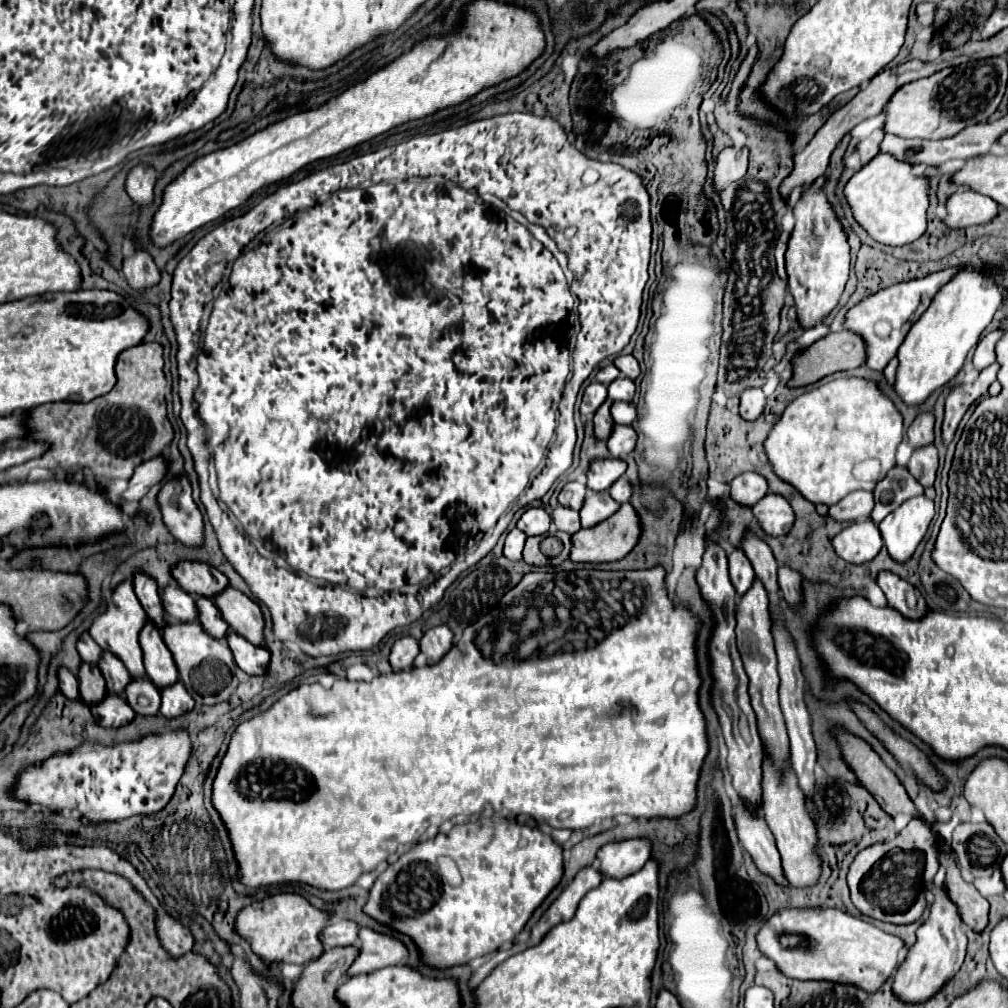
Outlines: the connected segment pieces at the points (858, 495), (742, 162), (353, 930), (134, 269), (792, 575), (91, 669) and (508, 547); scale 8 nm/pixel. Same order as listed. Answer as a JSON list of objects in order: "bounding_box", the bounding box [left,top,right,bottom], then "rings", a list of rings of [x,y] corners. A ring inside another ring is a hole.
[{"bounding_box":[829,490,873,522],"rings":[[[855,490],[853,494],[847,494],[841,502],[833,504],[829,508],[829,516],[841,522],[849,522],[869,518],[871,510],[873,510],[873,494],[865,490]]]},{"bounding_box":[713,146,749,192],"rings":[[[729,146],[719,152],[715,176],[713,176],[713,186],[717,192],[725,190],[731,182],[743,178],[747,170],[747,156],[749,156],[747,150],[735,148],[735,146]]]},{"bounding_box":[321,920,359,948],"rings":[[[335,920],[327,926],[325,934],[321,934],[321,940],[327,948],[331,946],[351,946],[359,936],[359,924],[351,920]]]},{"bounding_box":[123,248,159,290],"rings":[[[137,248],[133,256],[123,258],[123,276],[127,278],[129,286],[135,290],[143,290],[159,282],[159,268],[153,262],[153,256],[143,248]]]},{"bounding_box":[777,566,801,604],"rings":[[[779,566],[777,572],[779,578],[779,588],[785,594],[785,600],[789,604],[799,602],[799,592],[801,592],[801,574],[797,574],[797,570],[789,570],[787,566]]]},{"bounding_box":[79,664,107,706],"rings":[[[81,664],[79,668],[79,694],[81,700],[89,706],[97,704],[107,696],[105,688],[105,678],[101,678],[101,672],[95,664]]]},{"bounding_box":[503,528,527,560],"rings":[[[513,528],[513,530],[507,534],[507,538],[505,538],[505,550],[503,550],[503,554],[505,554],[509,560],[521,560],[521,552],[523,552],[525,540],[527,540],[527,536],[525,536],[521,530]]]}]

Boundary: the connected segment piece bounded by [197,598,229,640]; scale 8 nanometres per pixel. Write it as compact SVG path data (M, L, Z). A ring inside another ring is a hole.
M201 598L201 600L197 602L197 606L199 606L199 622L201 622L201 626L203 626L213 638L219 638L219 640L225 638L229 626L227 626L227 622L221 618L221 612L217 610L215 602L209 600L209 598Z

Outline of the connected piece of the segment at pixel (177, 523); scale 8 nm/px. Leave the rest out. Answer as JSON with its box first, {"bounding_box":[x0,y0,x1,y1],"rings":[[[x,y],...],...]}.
{"bounding_box":[159,476,205,546],"rings":[[[187,476],[169,480],[159,492],[159,504],[163,512],[163,522],[171,534],[185,546],[197,546],[205,538],[203,514],[199,512]]]}

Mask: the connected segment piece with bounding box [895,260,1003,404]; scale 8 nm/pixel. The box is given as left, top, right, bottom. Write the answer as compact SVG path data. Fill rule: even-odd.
M987 260L971 262L963 266L933 298L931 306L925 310L925 314L911 326L909 334L905 336L903 344L899 346L897 358L899 358L899 368L895 376L895 390L903 398L905 404L921 404L929 394L933 394L937 388L947 384L965 364L967 352L979 342L981 332L989 326L993 320L993 314L1001 306L1001 290L991 274L991 266Z

